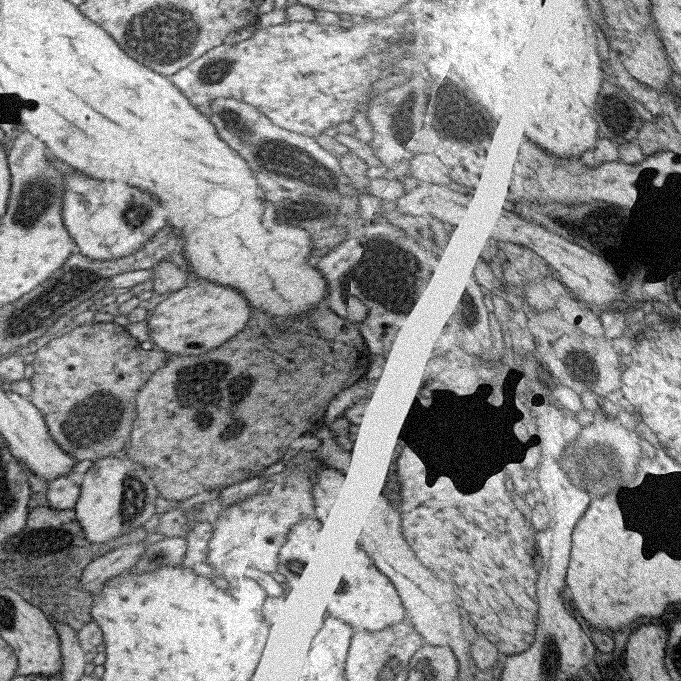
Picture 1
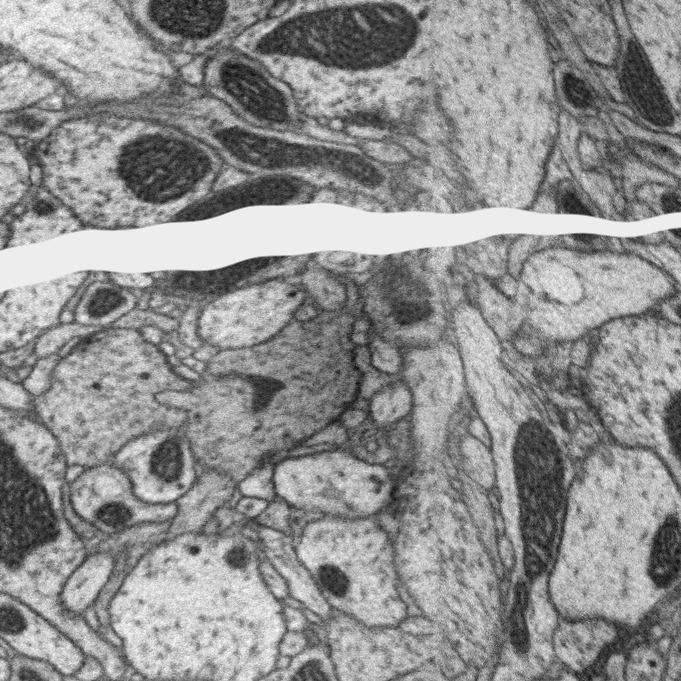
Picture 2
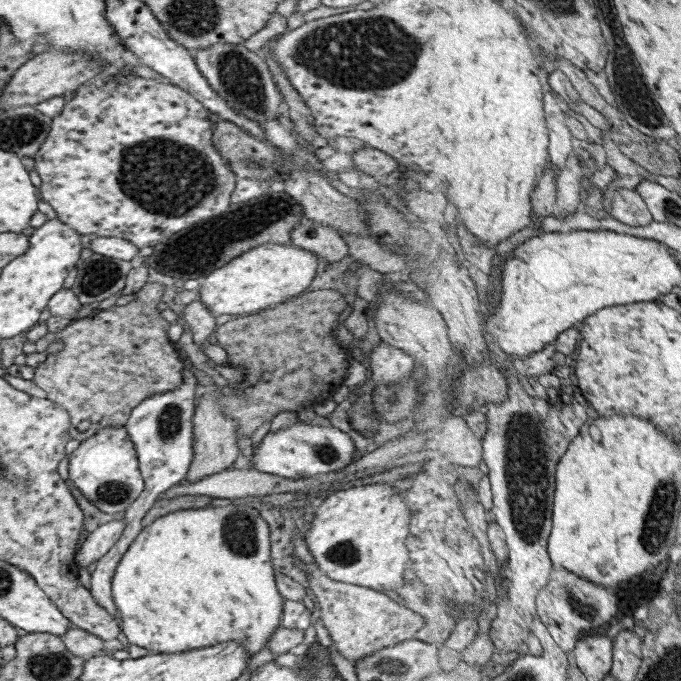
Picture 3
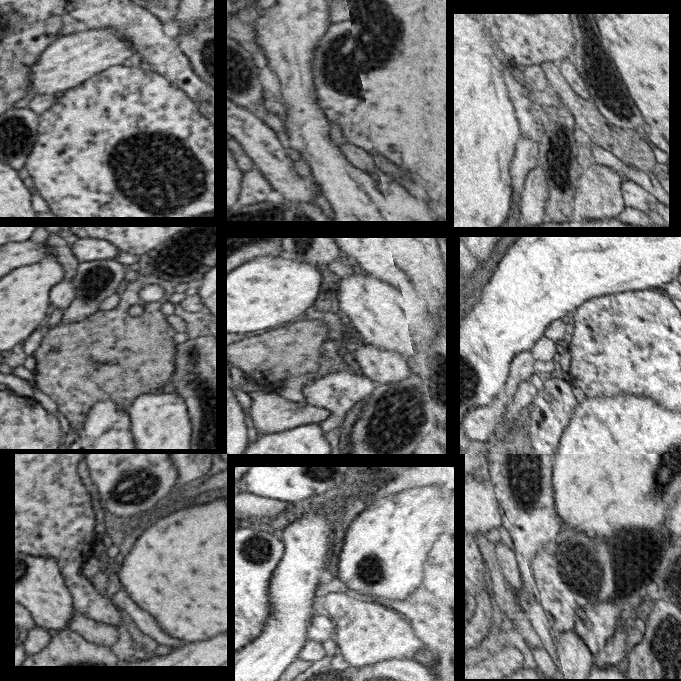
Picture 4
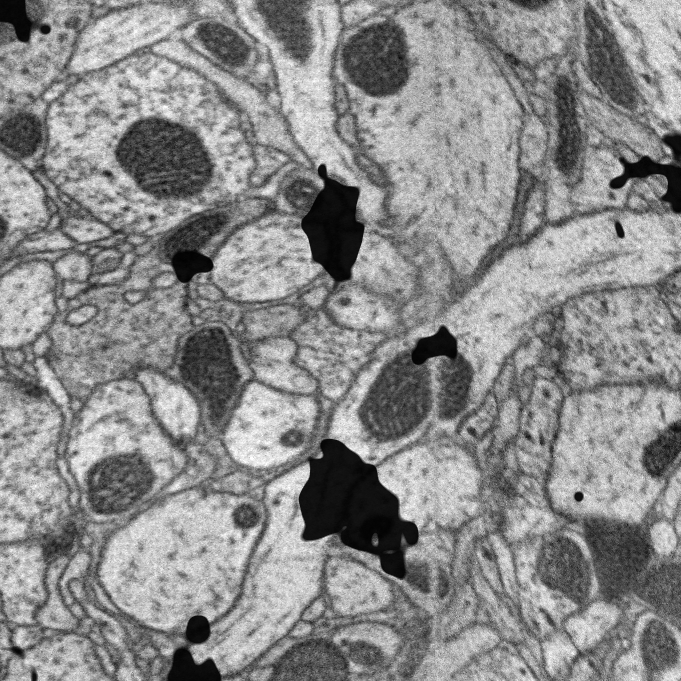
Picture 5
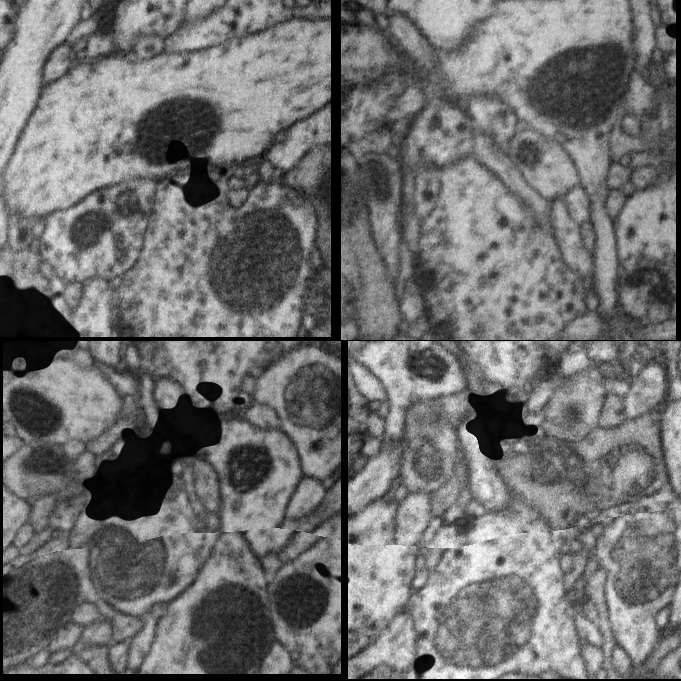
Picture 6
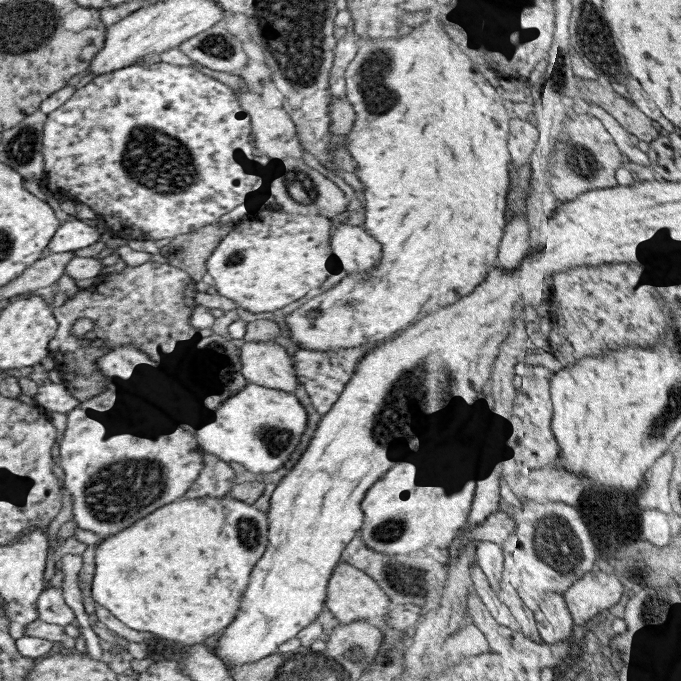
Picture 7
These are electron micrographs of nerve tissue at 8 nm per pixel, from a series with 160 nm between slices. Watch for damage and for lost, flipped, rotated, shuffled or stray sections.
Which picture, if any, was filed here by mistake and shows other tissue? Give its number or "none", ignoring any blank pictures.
6

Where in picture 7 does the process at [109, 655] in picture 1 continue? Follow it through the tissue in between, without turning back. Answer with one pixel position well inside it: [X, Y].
[180, 573]

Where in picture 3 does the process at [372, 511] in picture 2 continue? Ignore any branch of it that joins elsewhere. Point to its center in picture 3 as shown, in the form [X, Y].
[300, 452]

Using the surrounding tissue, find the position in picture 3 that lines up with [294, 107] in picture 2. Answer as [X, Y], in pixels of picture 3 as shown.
[296, 125]

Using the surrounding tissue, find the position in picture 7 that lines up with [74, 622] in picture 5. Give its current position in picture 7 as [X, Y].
[73, 636]

